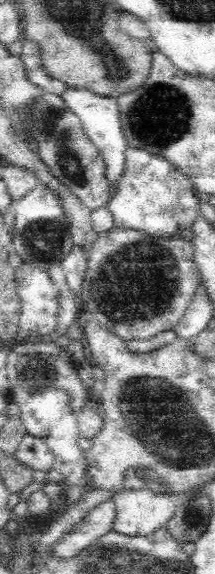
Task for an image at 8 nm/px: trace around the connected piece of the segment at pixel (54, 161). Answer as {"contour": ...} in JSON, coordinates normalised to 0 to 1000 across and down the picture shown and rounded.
{"contour":[[[191,157],[112,190],[112,226],[79,226],[88,244],[153,258],[158,267],[251,308],[349,347],[428,371],[498,361],[521,347],[484,303],[484,282],[442,253],[395,235],[358,199],[293,167]]]}

